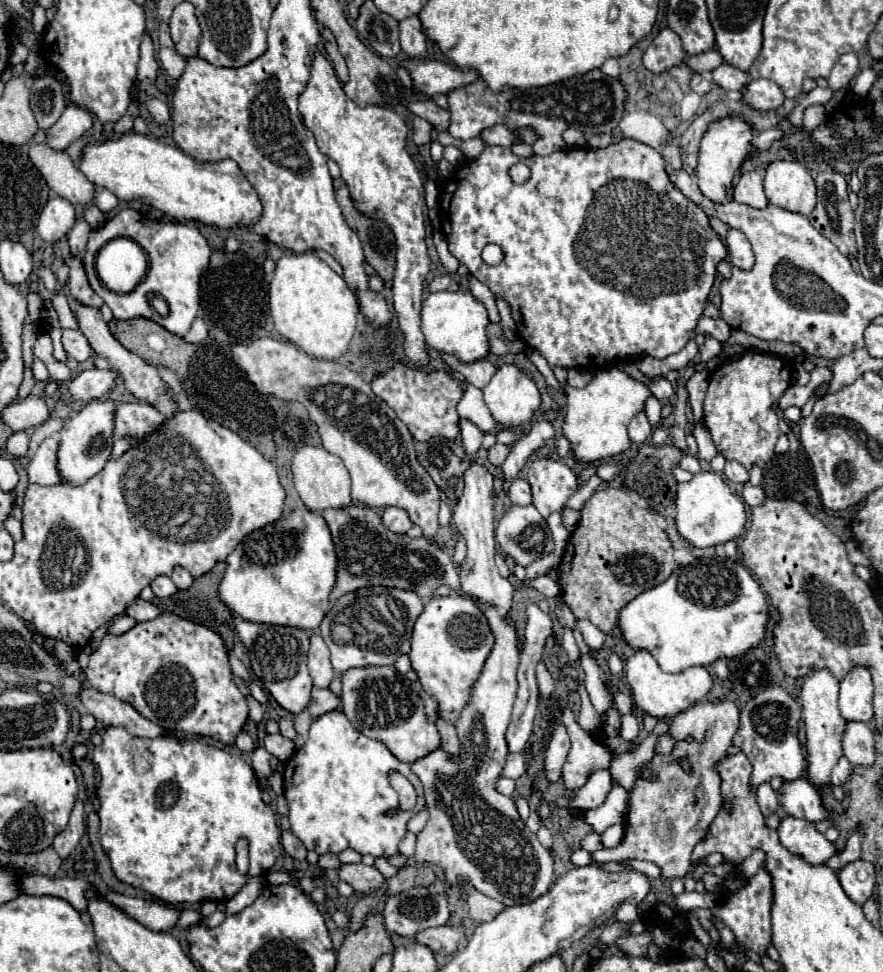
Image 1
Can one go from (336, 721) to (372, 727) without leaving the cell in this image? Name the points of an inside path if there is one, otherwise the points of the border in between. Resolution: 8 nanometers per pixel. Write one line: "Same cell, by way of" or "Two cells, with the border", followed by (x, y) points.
Two cells, with the border (339, 709), (345, 713), (351, 725), (359, 733), (365, 734), (365, 737), (369, 737), (369, 739), (380, 741), (399, 761), (410, 764)

